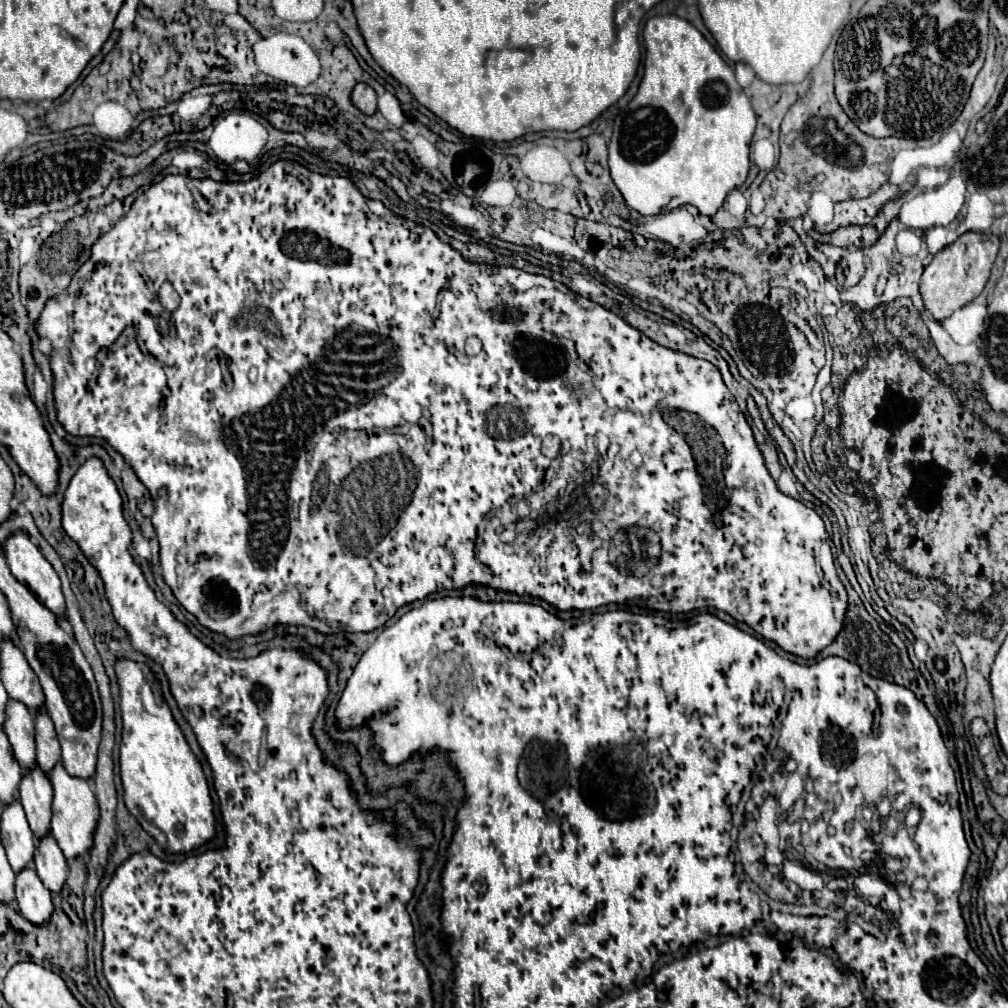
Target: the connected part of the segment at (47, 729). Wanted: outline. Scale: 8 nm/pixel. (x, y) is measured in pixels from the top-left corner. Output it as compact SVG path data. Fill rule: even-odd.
M46 710L36 716L36 746L38 766L42 768L42 772L46 772L46 776L50 776L52 768L60 764L60 742Z

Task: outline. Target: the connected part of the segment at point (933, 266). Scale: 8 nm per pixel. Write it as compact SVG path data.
M964 232L956 242L952 242L932 258L932 262L924 268L920 280L920 294L924 298L924 308L934 316L934 320L952 316L958 308L980 296L990 278L990 268L996 260L998 246L1000 240L994 234Z

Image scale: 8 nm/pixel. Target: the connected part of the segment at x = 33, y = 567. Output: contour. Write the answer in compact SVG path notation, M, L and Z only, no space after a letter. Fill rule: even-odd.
M18 532L14 536L8 538L6 542L6 562L12 570L12 576L30 588L30 592L52 612L56 614L56 620L58 624L66 618L66 602L64 602L64 596L62 596L62 590L60 590L60 578L58 574L54 572L52 564L42 556L42 552L30 542L30 538L24 534L24 532Z

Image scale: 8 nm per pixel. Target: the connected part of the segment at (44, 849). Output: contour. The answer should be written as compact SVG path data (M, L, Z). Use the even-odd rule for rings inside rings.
M52 836L38 840L38 854L34 858L34 864L42 884L50 892L60 892L68 876L68 862Z

